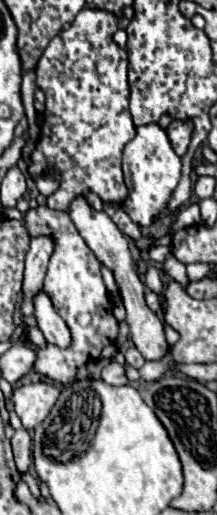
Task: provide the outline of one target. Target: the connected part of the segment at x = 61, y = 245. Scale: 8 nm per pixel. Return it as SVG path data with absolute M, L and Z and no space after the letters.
M42 205L28 210L24 222L30 236L50 234L56 240L56 248L44 278L44 292L50 296L58 314L66 320L72 334L72 342L68 348L58 348L54 344L46 344L44 348L38 348L36 344L30 342L28 346L36 352L32 372L38 372L62 386L68 386L74 382L76 370L82 364L88 364L90 360L98 360L102 348L116 342L118 320L112 314L112 300L100 274L100 260L94 256L94 252L88 252L88 244L80 240L80 232L76 232L76 226L68 212L53 210Z

